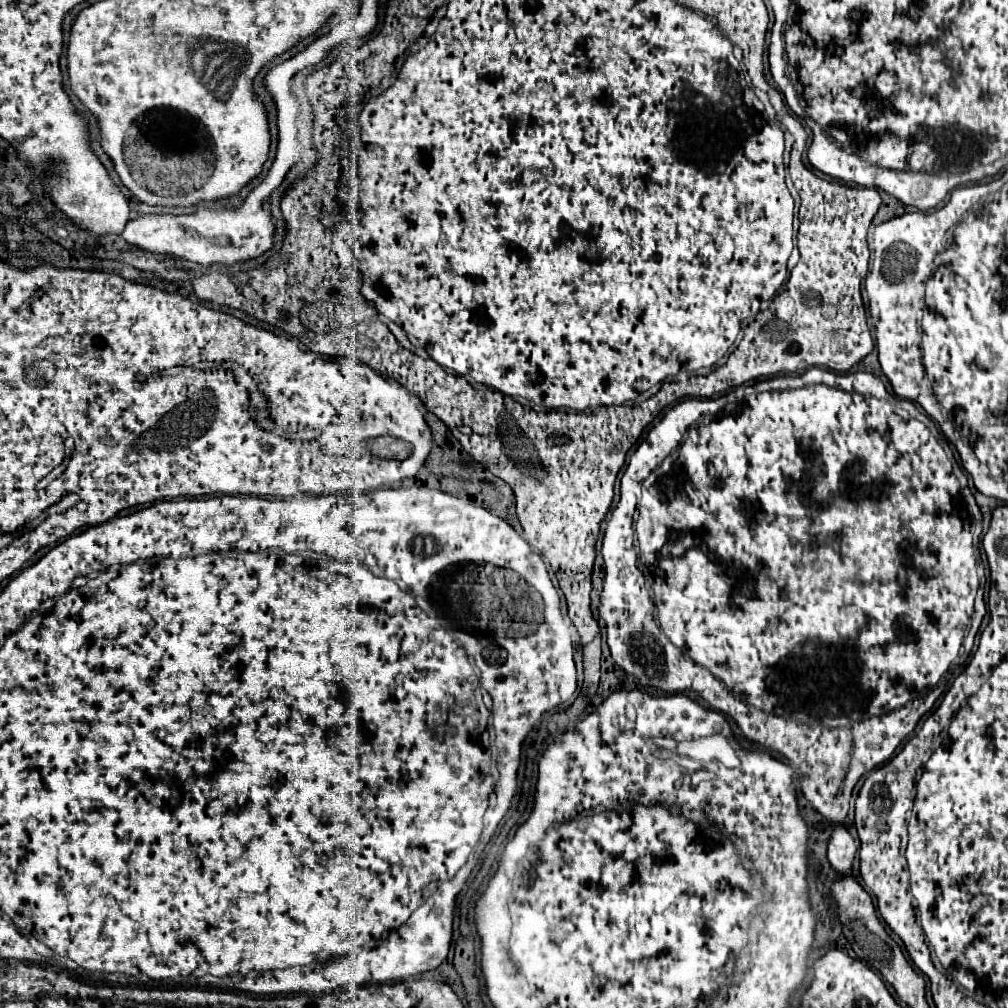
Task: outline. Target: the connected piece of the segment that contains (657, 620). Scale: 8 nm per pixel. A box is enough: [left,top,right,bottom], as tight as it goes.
[597,367,987,876]

